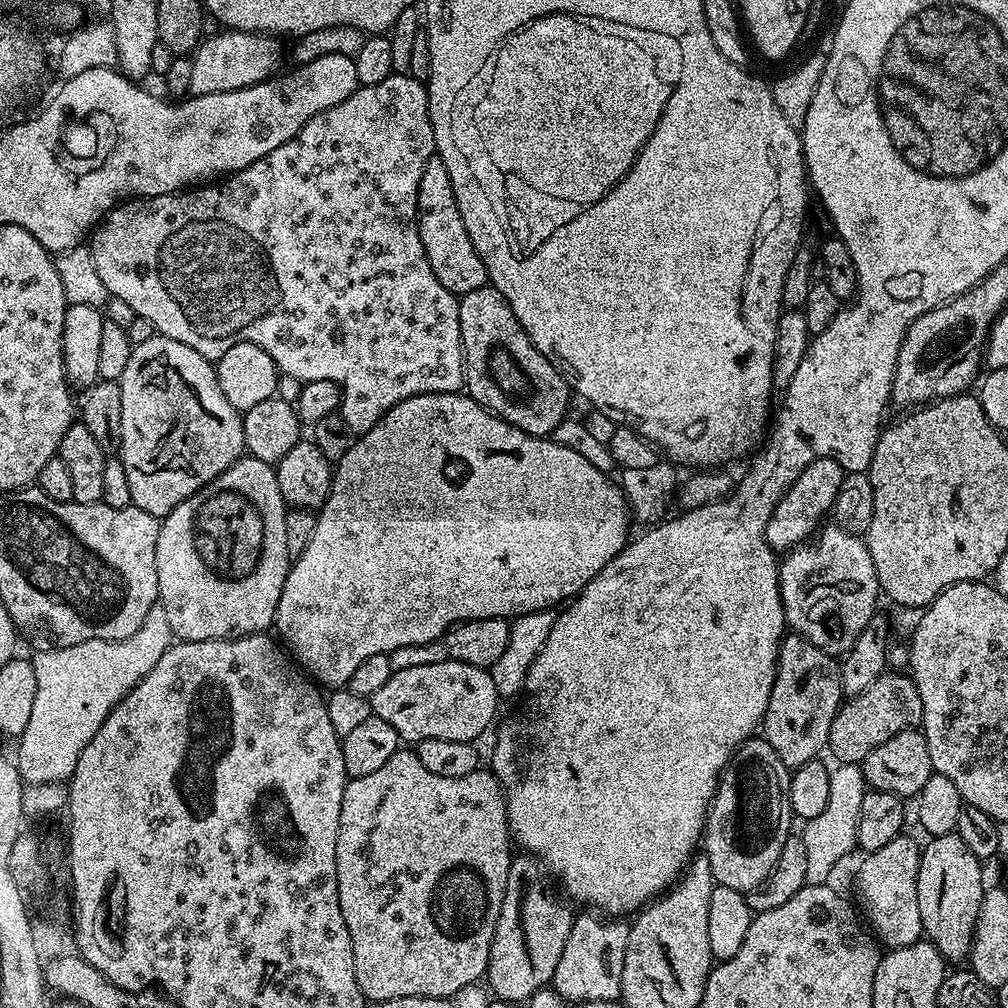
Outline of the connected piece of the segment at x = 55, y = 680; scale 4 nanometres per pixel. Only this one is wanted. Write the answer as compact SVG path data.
M157 602L146 614L142 626L138 626L138 630L130 634L130 638L87 640L58 650L37 651L36 656L31 657L31 662L34 666L34 678L38 678L38 691L34 697L30 723L18 738L17 744L20 745L16 748L16 756L14 755L16 769L20 771L20 778L25 785L56 786L59 785L59 780L67 781L78 762L81 750L88 745L90 738L94 738L94 734L98 734L102 722L106 722L114 706L122 702L124 695L134 686L138 686L138 682L142 682L142 678L146 678L146 674L150 674L154 666L158 666L158 658L162 658L162 654L166 654L173 643L174 637L170 630L170 621L166 618L166 610Z

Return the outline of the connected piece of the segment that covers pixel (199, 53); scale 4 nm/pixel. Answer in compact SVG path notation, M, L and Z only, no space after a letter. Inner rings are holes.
M220 30L217 36L212 36L207 40L208 37L197 47L191 57L192 69L188 87L191 95L201 96L202 94L242 90L260 84L263 80L270 80L281 71L281 41L275 35Z

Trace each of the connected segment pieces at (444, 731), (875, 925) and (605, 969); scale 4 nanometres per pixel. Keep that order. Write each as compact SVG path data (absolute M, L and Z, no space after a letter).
M446 659L434 662L434 666L410 666L410 670L393 672L391 678L378 690L378 694L371 696L370 703L372 715L382 718L382 722L390 722L390 726L394 726L401 741L450 738L450 742L471 744L479 741L479 736L488 727L489 729L493 727L492 719L496 716L496 703L501 703L501 700L500 695L494 690L494 678L489 669Z
M896 836L881 850L867 853L858 874L861 911L877 941L888 950L913 945L923 937L921 911L918 910L917 876L921 866L921 845L908 837Z
M592 910L581 912L584 913L573 919L570 938L566 938L562 958L558 958L551 987L569 1002L594 998L620 1000L620 979L626 962L629 925L623 919L608 919Z

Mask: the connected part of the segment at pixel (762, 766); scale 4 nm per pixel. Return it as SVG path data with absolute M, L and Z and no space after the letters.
M749 738L733 752L727 768L720 774L720 783L716 785L702 837L702 852L710 862L712 879L716 884L730 886L730 890L747 894L768 877L770 870L774 870L774 862L778 862L782 846L786 846L788 837L794 832L794 817L788 797L789 775L790 770L782 758L774 754L774 746L770 746L763 738Z

